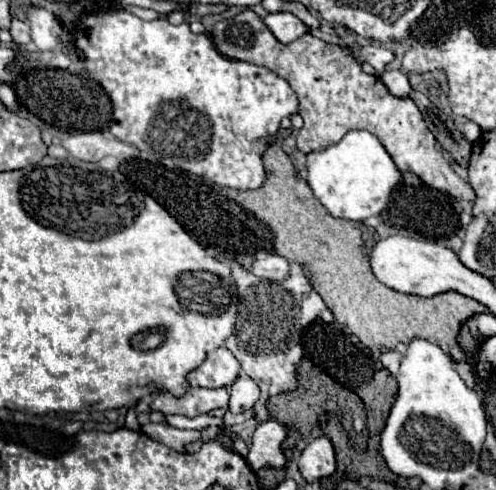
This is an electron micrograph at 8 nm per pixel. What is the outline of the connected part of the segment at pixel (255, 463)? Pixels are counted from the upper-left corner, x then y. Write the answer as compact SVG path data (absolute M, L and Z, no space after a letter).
M273 419L265 421L263 425L259 425L255 435L253 435L253 443L249 447L249 455L245 457L247 465L253 471L259 471L263 467L283 469L287 465L287 455L281 449L281 441L285 437L287 437L285 427L281 427Z

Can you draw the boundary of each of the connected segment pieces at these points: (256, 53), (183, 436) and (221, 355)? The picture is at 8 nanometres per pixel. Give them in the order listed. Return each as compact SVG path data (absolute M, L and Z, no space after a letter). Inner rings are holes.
M245 9L233 19L215 23L211 39L221 55L263 65L289 81L299 97L299 115L305 121L303 129L297 135L299 151L319 151L337 143L345 133L353 129L367 129L369 133L379 137L399 171L413 171L423 183L443 193L449 193L455 199L471 203L475 201L475 189L471 189L469 181L463 181L437 151L437 141L427 129L417 105L409 97L393 97L383 81L379 77L363 73L361 65L343 47L325 43L311 33L305 33L297 41L283 45L273 37L261 17L251 9Z
M145 423L143 425L143 433L149 435L151 439L175 449L175 451L181 451L183 445L187 443L193 443L197 439L197 433L195 431L183 431L183 429L175 429L167 423Z
M219 347L207 353L203 365L187 373L187 381L191 387L229 387L239 371L241 367L233 353L227 347Z

